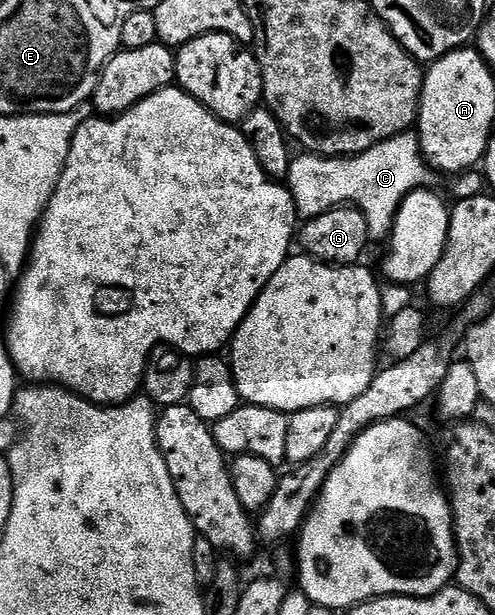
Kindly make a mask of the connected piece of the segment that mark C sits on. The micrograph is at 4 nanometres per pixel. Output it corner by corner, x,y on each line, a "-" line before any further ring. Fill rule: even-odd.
414,132
399,133
388,141
377,143
353,157
296,156
285,178
291,190
295,212
300,218
310,219
325,215
325,211
340,207
354,207
365,215
372,239
386,238
395,222
399,205
415,189
428,183
429,166
419,150
419,138

